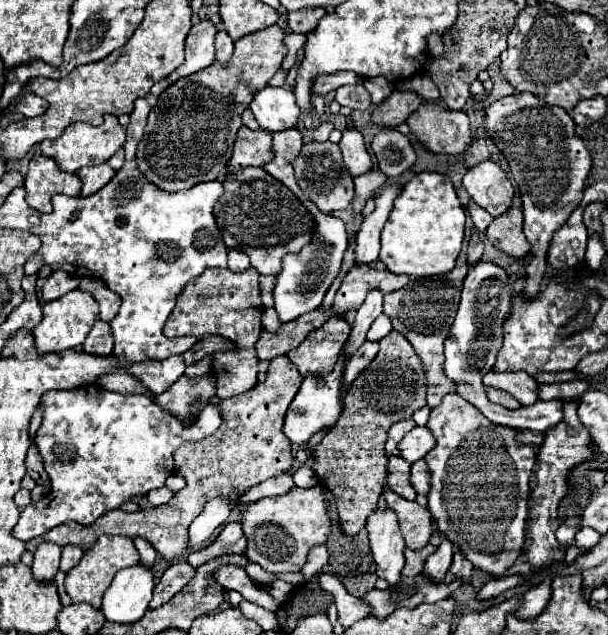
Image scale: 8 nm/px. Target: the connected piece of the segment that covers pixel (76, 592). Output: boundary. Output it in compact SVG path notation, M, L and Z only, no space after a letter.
M103 535L97 539L97 545L93 545L89 551L83 553L83 559L67 573L65 577L65 591L73 599L73 603L89 603L93 609L99 609L101 597L105 589L111 585L115 573L119 569L131 567L139 563L139 553L129 537L111 537Z

